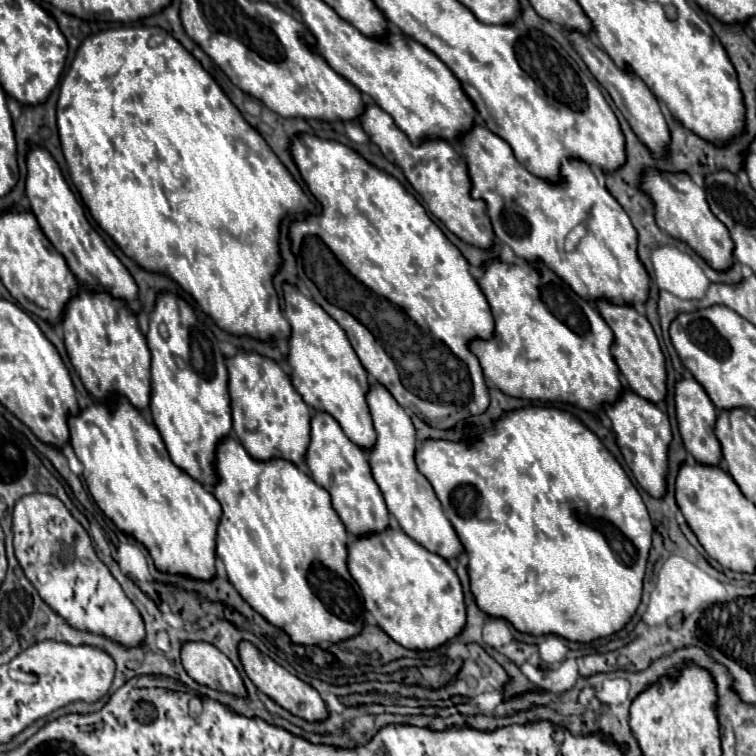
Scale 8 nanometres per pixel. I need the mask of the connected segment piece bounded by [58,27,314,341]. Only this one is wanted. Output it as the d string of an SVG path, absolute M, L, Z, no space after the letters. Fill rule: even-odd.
M122 27L122 29L108 29L98 35L88 37L80 45L68 73L64 75L64 79L60 83L58 133L60 133L62 151L64 151L64 157L68 163L72 183L76 185L92 219L100 225L102 231L106 231L114 239L114 243L138 267L152 271L152 273L168 275L200 305L200 309L222 331L226 331L230 335L252 337L258 341L274 341L274 339L288 339L290 337L290 325L280 311L278 293L272 283L272 279L282 263L282 257L278 251L280 223L290 213L310 211L314 207L314 203L302 191L302 187L294 181L294 177L282 165L282 161L276 157L276 153L268 147L264 137L252 125L246 123L242 113L224 95L224 91L212 79L212 75L168 31L164 31L160 27Z

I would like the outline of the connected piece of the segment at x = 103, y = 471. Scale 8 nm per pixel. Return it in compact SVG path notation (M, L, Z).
M124 397L112 399L110 403L94 401L90 407L82 409L78 417L70 417L70 445L84 465L84 481L102 513L112 519L124 535L134 537L148 549L158 571L200 581L212 581L216 577L216 529L222 517L220 503L204 485L170 461L158 429L148 425L138 409Z

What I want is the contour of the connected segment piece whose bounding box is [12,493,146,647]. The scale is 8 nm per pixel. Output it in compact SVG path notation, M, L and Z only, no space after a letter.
M32 493L32 495L22 497L12 512L12 531L16 559L24 575L36 587L42 601L56 615L60 615L72 629L88 631L94 635L104 635L124 647L138 647L144 643L146 629L144 629L142 615L138 613L134 603L124 595L120 583L112 577L110 569L98 559L84 527L68 513L68 509L58 497L44 495L44 493Z

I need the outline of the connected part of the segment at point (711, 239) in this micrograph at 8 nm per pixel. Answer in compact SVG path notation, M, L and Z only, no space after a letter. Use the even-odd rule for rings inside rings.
M648 169L642 177L642 189L654 199L656 205L656 223L670 237L684 241L692 251L702 257L712 269L726 271L734 263L734 241L720 219L710 211L706 193L698 187L686 173L670 175Z

